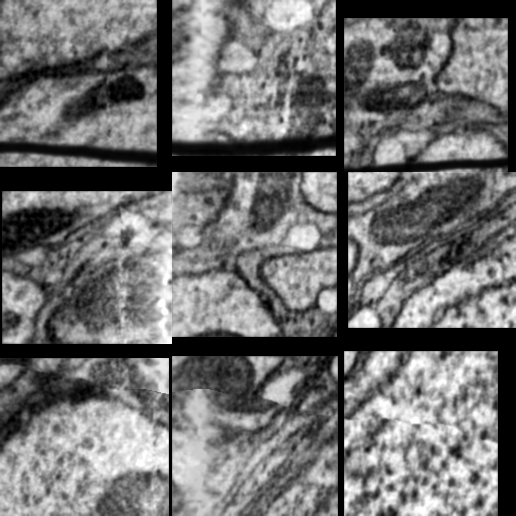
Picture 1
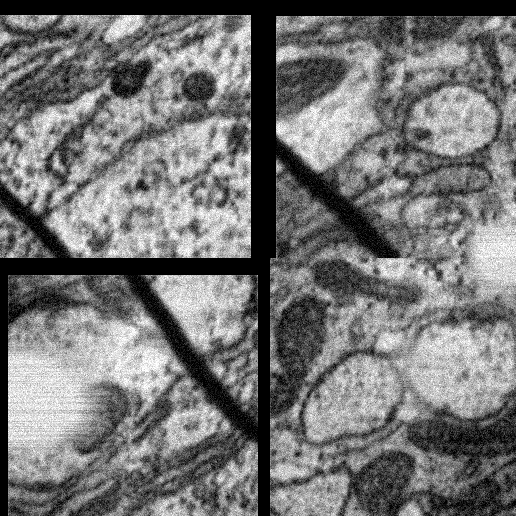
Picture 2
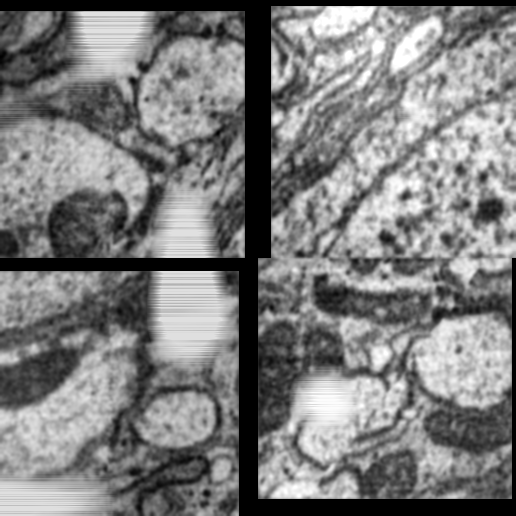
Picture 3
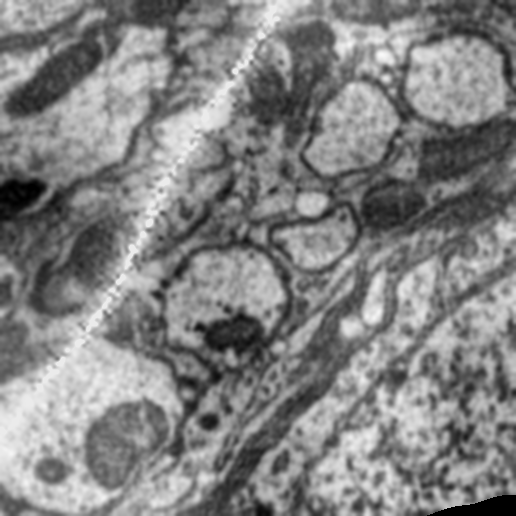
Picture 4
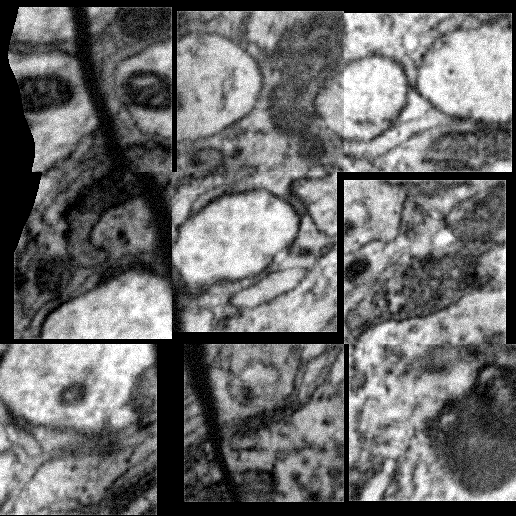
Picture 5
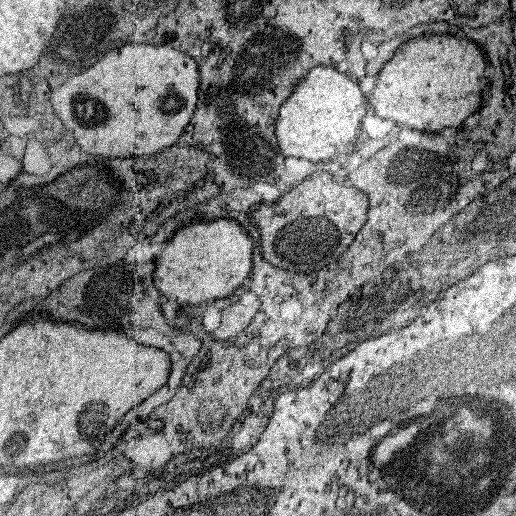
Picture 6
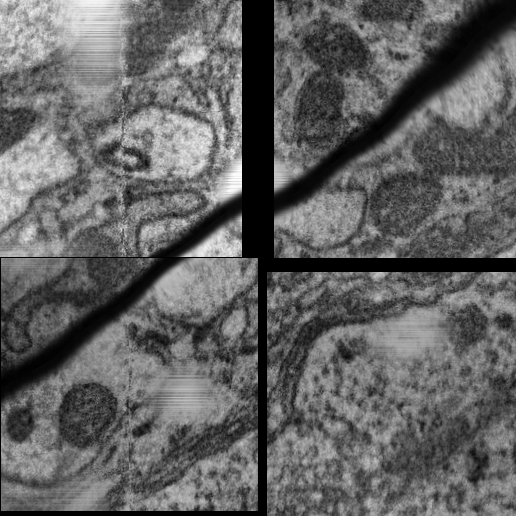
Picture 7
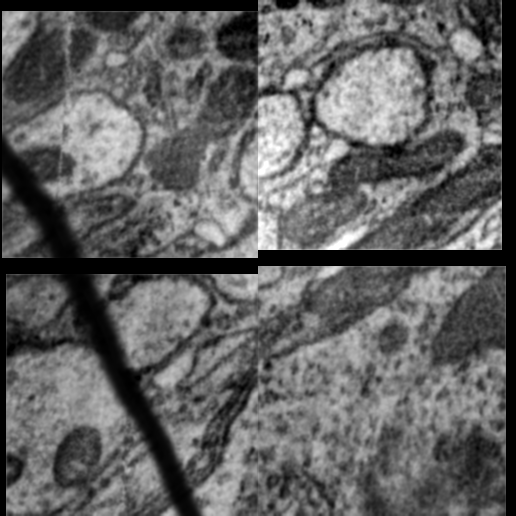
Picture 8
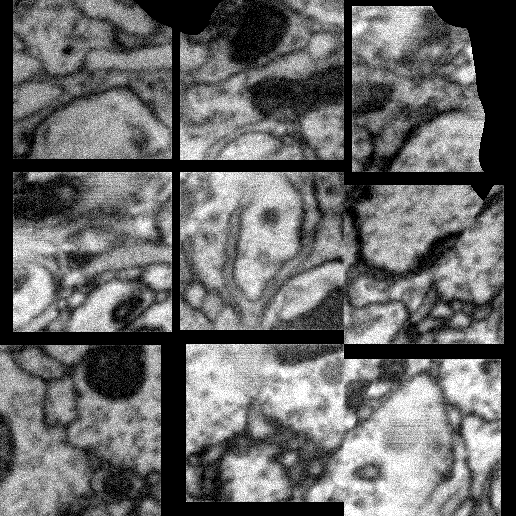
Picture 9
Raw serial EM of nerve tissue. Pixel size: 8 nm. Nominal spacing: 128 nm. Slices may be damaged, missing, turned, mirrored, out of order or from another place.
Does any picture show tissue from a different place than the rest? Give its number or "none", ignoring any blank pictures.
9

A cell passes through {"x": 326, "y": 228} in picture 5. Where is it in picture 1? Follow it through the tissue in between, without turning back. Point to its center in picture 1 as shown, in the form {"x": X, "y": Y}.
{"x": 298, "y": 280}

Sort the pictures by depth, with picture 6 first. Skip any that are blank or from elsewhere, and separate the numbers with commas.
6, 5, 8, 7, 2, 3, 4, 1

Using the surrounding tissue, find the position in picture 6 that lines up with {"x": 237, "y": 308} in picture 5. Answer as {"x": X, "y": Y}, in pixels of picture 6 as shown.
{"x": 222, "y": 344}

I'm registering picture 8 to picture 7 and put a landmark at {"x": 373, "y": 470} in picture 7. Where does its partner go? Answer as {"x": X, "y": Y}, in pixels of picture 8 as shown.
{"x": 301, "y": 492}

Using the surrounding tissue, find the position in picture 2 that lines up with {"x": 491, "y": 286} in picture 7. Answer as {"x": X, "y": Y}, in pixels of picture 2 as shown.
{"x": 188, "y": 43}

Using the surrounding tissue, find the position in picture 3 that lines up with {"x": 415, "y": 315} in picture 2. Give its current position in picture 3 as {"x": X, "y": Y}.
{"x": 397, "y": 323}

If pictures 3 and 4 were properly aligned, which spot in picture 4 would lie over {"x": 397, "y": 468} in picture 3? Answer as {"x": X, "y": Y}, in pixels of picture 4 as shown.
{"x": 388, "y": 187}

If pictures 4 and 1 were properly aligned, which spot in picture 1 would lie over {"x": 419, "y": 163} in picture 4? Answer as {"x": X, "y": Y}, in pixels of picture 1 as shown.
{"x": 419, "y": 189}

